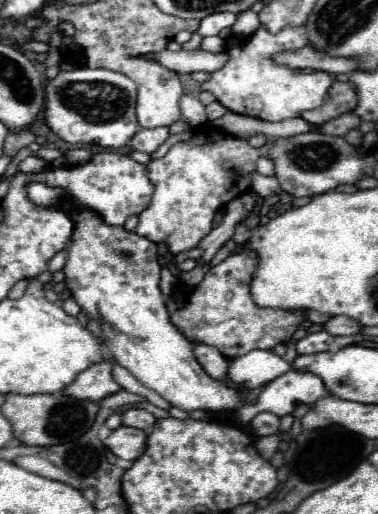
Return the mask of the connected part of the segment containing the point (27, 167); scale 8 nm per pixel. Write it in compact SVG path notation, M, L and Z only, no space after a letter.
M33 154L19 164L19 170L21 170L21 172L27 172L27 174L31 174L31 172L41 172L41 170L45 170L45 168L47 168L47 164L45 164L41 158L33 156Z

